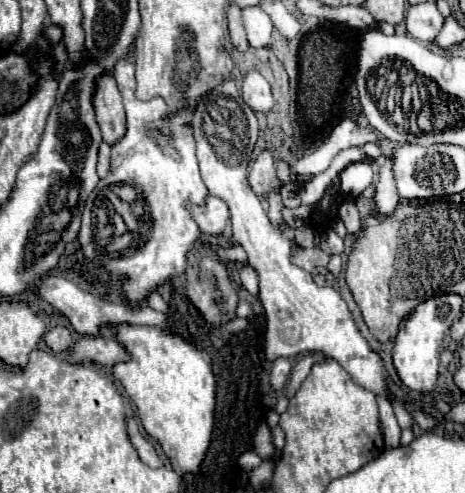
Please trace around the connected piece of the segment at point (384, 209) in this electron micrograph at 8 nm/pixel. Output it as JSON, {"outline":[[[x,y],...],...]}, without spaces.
{"outline":[[[394,157],[386,159],[384,167],[380,169],[380,179],[378,179],[378,185],[376,185],[374,207],[376,207],[376,213],[380,217],[390,215],[400,201],[400,195],[398,195],[398,189],[396,189],[396,179],[394,179],[394,173],[392,173],[392,167],[394,167],[392,161],[394,161]]]}

